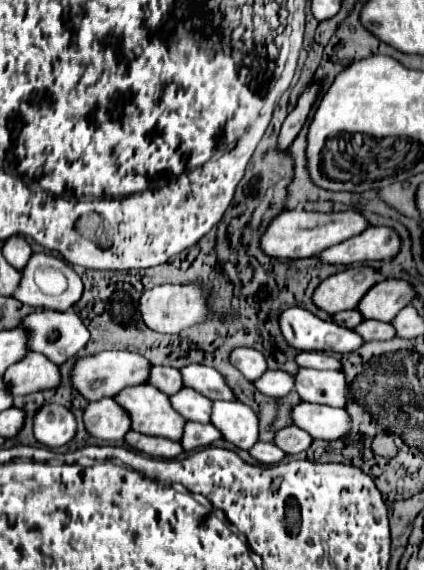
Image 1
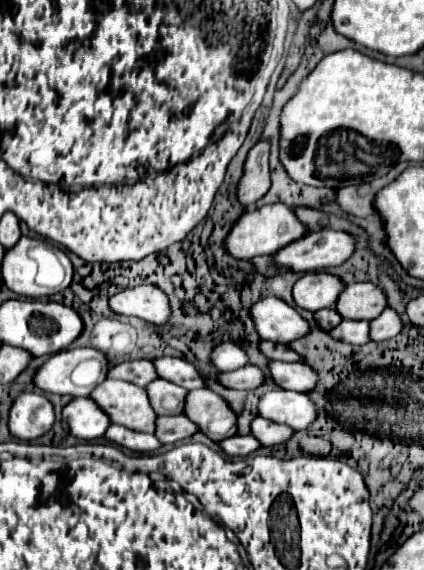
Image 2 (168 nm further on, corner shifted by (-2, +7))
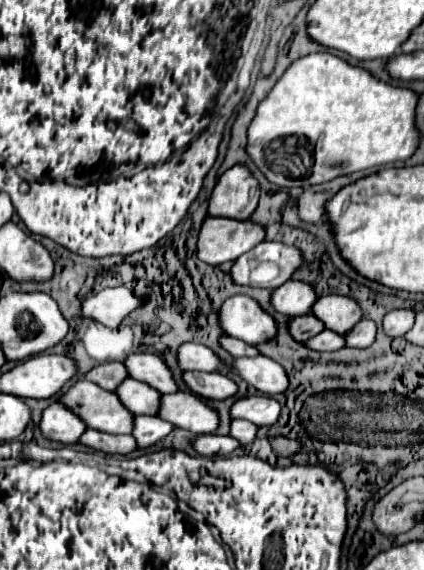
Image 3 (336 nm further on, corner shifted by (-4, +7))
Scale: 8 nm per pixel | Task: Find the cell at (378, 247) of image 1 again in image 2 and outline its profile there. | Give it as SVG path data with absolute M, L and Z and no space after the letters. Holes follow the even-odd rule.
M321 229L275 253L277 265L297 273L343 265L357 249L357 237L345 231Z

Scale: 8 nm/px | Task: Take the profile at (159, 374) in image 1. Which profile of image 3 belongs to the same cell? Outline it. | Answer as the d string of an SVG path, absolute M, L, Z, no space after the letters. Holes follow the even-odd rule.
M103 363L93 367L89 373L85 373L85 379L103 387L105 391L115 391L115 387L127 379L127 371L123 363Z

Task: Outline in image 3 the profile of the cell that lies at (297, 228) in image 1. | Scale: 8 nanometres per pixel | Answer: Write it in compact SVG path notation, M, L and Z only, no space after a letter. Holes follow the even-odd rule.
M207 217L197 239L197 259L209 265L235 261L263 241L265 229L251 221Z

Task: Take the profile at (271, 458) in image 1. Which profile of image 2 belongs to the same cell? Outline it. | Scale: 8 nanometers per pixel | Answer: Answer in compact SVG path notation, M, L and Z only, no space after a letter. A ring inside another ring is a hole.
M235 435L235 437L221 441L221 447L225 453L229 453L233 457L249 457L251 453L259 451L263 445L253 435Z

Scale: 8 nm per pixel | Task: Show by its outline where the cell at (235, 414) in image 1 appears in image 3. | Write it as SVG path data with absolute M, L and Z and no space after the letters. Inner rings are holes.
M189 391L163 395L159 401L159 417L167 419L173 427L187 429L195 435L213 433L217 429L217 413L205 405L201 397Z

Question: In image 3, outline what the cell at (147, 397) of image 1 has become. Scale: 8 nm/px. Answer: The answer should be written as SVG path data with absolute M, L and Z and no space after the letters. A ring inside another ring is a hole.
M79 379L59 397L59 403L71 407L87 427L107 433L131 433L133 415L123 407L115 393L105 391L95 383Z

